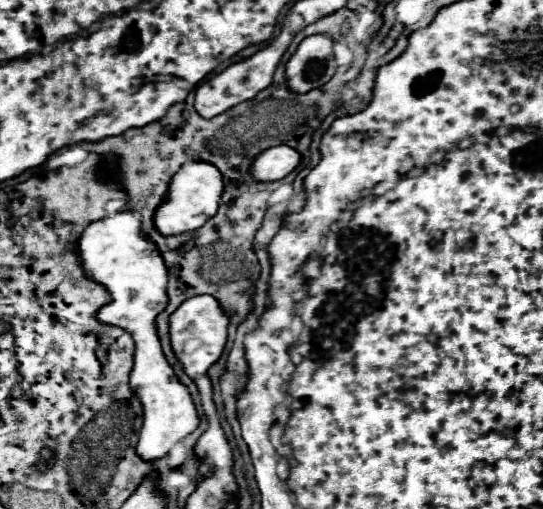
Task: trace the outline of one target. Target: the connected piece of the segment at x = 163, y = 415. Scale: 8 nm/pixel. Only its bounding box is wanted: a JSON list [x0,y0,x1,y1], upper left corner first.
[76,210,198,462]

